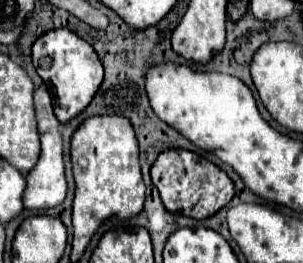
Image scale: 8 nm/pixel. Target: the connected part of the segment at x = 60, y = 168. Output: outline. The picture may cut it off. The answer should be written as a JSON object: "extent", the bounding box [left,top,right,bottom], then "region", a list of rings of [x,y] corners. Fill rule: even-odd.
{"extent":[26,87,68,209],"region":[[[38,87],[34,91],[34,105],[36,105],[36,119],[38,119],[38,131],[40,131],[40,143],[42,143],[42,153],[40,153],[40,161],[36,163],[36,167],[26,175],[26,209],[52,209],[62,205],[66,193],[68,193],[68,185],[66,185],[66,177],[64,177],[64,161],[62,161],[62,135],[60,135],[60,121],[56,119],[54,111],[52,111],[52,97],[48,93],[46,87]]]}

